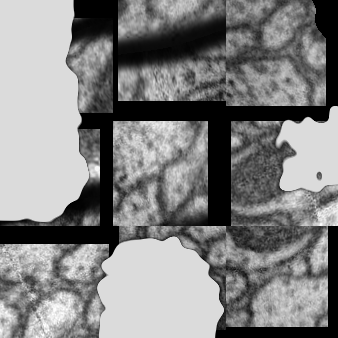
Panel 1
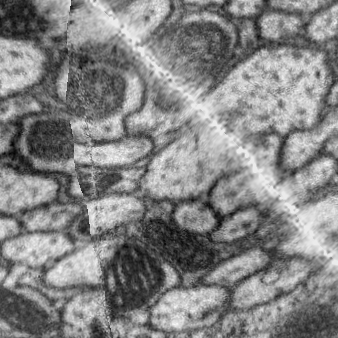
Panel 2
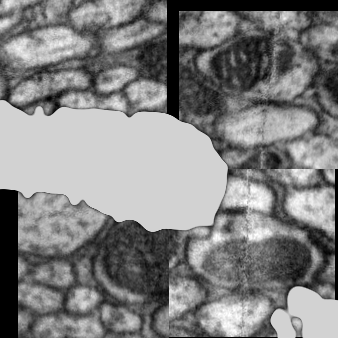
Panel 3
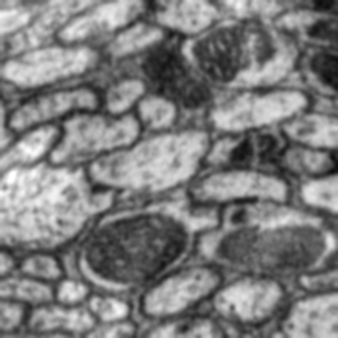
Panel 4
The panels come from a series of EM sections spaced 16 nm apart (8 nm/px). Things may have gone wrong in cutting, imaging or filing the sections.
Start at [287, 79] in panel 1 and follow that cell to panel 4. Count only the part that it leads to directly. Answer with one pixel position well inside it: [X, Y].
[33, 212]

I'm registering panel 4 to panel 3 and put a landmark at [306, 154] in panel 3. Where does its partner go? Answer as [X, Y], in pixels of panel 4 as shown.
[300, 131]

